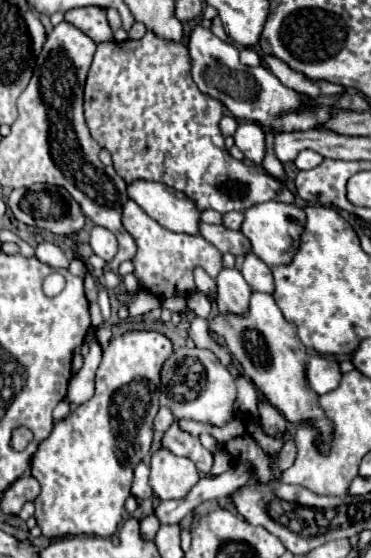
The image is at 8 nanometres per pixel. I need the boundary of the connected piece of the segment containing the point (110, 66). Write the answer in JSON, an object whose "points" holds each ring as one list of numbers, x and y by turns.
{"points":[[152,30,140,40,108,40,100,42,84,88,84,118,92,138,112,154,116,172,126,180,154,180,186,194,204,212,208,208,224,214,230,210,246,210,252,204,278,200,294,202,290,190,272,178,262,166,248,166,230,156,224,146,218,122,224,116,224,104,204,96,188,76,188,48,182,42,164,40]]}

